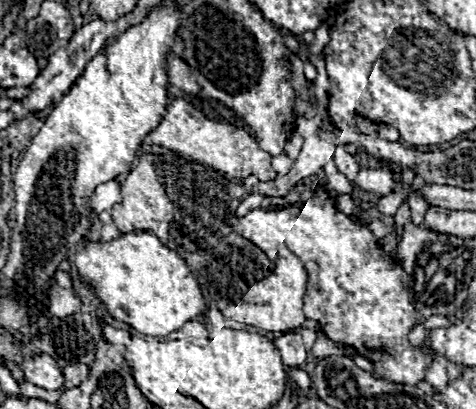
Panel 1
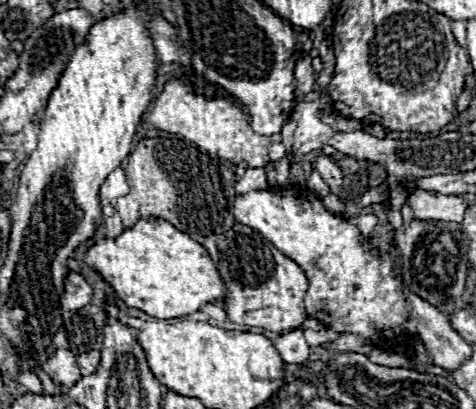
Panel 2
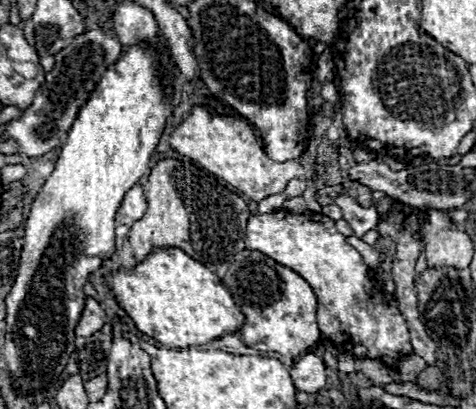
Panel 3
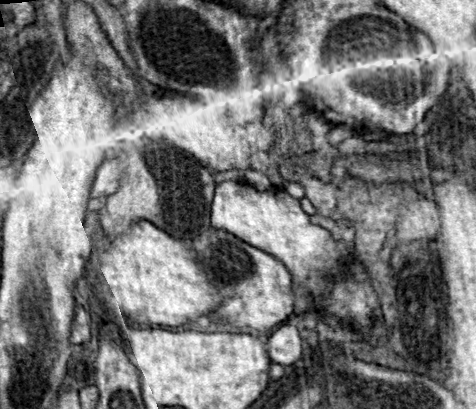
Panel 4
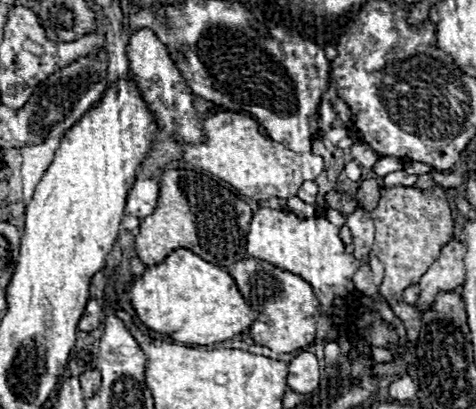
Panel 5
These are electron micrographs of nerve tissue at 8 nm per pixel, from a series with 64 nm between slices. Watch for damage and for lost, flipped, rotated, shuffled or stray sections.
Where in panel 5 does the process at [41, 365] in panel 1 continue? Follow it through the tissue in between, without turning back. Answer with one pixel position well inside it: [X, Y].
[71, 404]

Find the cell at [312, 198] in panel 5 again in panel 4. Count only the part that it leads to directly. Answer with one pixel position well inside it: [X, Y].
[260, 162]

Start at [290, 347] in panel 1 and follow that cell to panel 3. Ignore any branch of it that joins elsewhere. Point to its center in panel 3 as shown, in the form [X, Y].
[309, 376]

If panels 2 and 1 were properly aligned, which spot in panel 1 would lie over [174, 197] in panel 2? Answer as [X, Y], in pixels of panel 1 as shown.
[174, 215]

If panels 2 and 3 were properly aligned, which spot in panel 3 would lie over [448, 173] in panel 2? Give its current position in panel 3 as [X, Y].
[458, 204]

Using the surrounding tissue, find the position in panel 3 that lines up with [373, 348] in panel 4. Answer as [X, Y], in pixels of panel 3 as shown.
[403, 381]

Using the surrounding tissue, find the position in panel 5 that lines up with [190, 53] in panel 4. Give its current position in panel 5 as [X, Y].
[247, 70]

